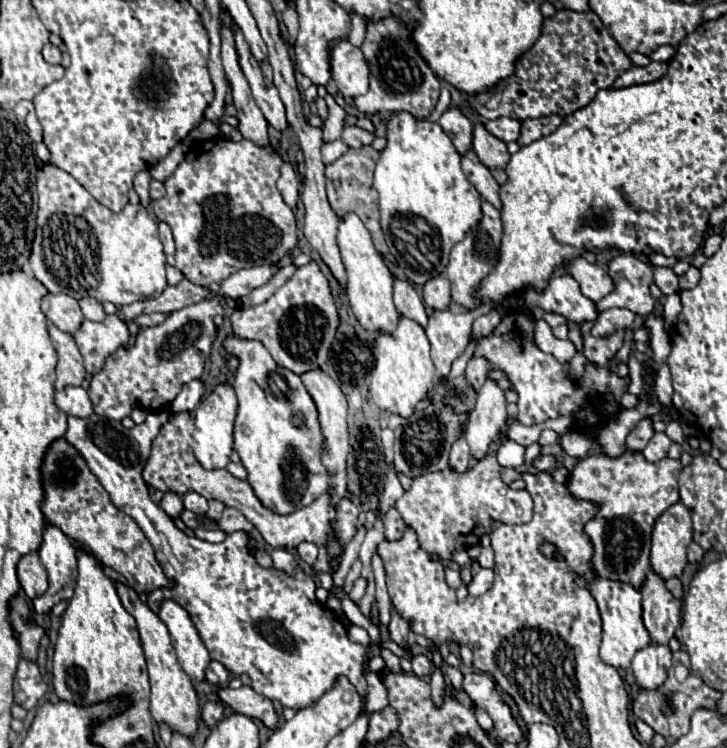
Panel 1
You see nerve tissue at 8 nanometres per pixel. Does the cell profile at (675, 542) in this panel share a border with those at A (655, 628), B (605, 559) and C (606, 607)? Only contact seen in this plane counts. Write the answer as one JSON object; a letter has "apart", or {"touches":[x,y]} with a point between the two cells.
{"A":{"touches":[657,575]},"B":{"touches":[652,531]},"C":"apart"}

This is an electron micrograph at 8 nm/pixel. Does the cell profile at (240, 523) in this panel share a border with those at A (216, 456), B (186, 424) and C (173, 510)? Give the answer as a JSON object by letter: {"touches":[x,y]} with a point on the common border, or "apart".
{"A":"apart","B":{"touches":[242,514]},"C":"apart"}

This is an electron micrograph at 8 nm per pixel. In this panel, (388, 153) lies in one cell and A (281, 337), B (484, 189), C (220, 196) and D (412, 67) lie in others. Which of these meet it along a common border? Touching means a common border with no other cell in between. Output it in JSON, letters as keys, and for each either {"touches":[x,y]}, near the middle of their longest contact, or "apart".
{"A":"apart","B":{"touches":[468,180]},"C":"apart","D":{"touches":[407,112]}}

